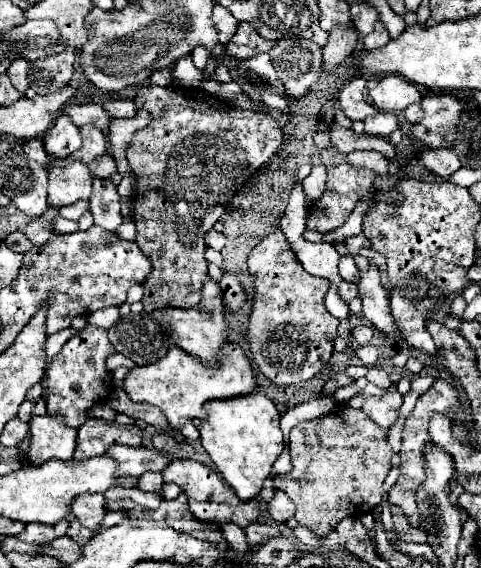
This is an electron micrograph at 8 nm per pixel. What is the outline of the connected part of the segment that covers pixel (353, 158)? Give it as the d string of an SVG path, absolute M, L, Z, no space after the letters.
M349 152L349 154L345 154L343 162L351 164L355 168L369 168L377 174L377 178L389 176L387 160L379 152Z

